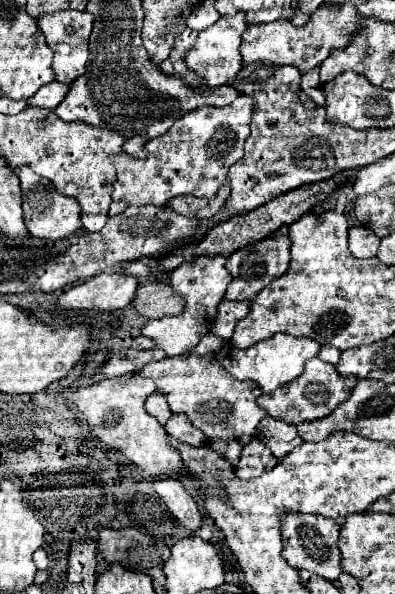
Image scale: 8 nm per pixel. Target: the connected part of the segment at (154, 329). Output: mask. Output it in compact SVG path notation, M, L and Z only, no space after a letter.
M199 255L193 261L183 261L173 273L171 273L171 287L185 297L185 309L181 315L175 317L163 317L155 321L147 321L143 327L143 335L157 341L157 347L163 349L169 357L181 355L183 351L195 347L199 343L199 337L207 333L215 321L217 305L223 301L227 285L231 283L231 273L225 269L227 257L223 255Z

